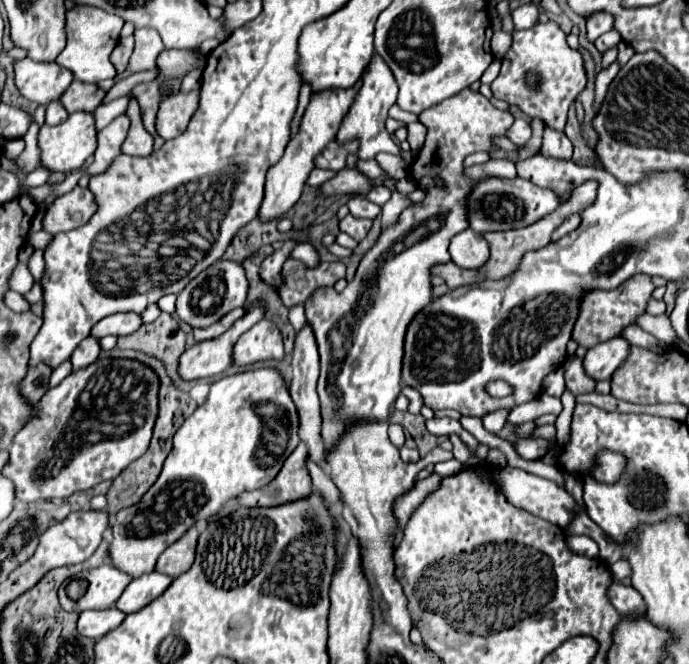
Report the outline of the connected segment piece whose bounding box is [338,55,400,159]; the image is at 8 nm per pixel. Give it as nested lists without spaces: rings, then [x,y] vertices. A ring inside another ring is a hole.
[[[374,55],[364,73],[362,89],[358,91],[352,109],[344,117],[342,127],[338,131],[340,141],[360,141],[360,149],[354,153],[358,159],[374,159],[376,153],[380,153],[380,151],[396,153],[396,155],[400,153],[400,147],[390,139],[390,135],[384,127],[384,121],[388,119],[388,109],[396,103],[396,95],[398,95],[398,85],[396,85],[396,79],[394,79],[390,67],[382,61],[380,55]]]

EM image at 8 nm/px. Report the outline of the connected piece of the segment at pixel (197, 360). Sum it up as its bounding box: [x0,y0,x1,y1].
[180,301,266,381]

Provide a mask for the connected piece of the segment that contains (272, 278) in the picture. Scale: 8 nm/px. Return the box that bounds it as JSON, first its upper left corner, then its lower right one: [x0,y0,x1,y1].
[260,241,298,289]

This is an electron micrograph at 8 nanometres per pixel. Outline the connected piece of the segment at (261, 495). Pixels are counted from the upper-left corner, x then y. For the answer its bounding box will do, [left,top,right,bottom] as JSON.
[236,443,312,507]

